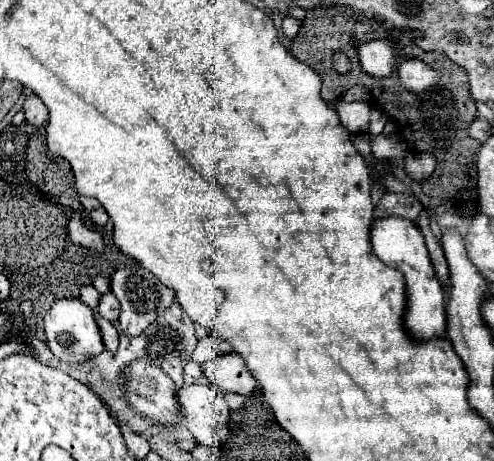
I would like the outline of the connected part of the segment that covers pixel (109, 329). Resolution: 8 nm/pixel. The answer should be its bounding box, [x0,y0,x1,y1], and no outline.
[98,316,118,352]

